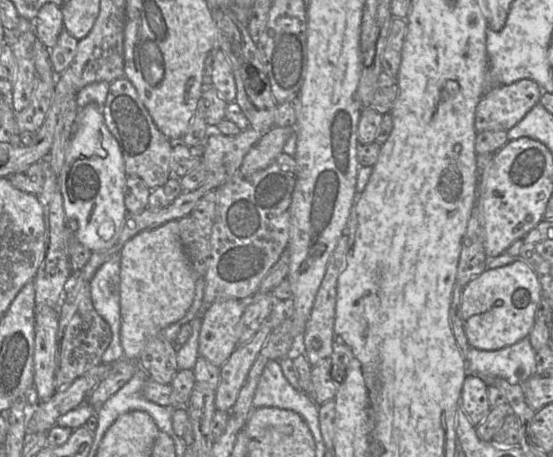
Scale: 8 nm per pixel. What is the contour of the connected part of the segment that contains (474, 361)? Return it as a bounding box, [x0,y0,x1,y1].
[467,338,536,384]

